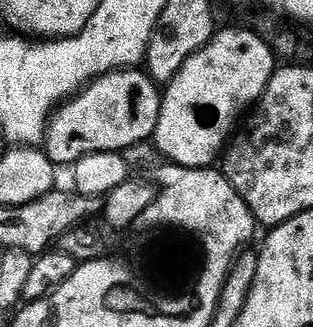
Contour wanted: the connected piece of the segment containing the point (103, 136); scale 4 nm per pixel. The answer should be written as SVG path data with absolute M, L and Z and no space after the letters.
M141 68L112 70L110 74L93 79L80 93L60 103L49 115L49 124L45 127L43 139L45 155L52 160L54 166L69 168L89 154L118 153L132 145L150 141L156 132L156 125L159 124L162 95L158 85Z

